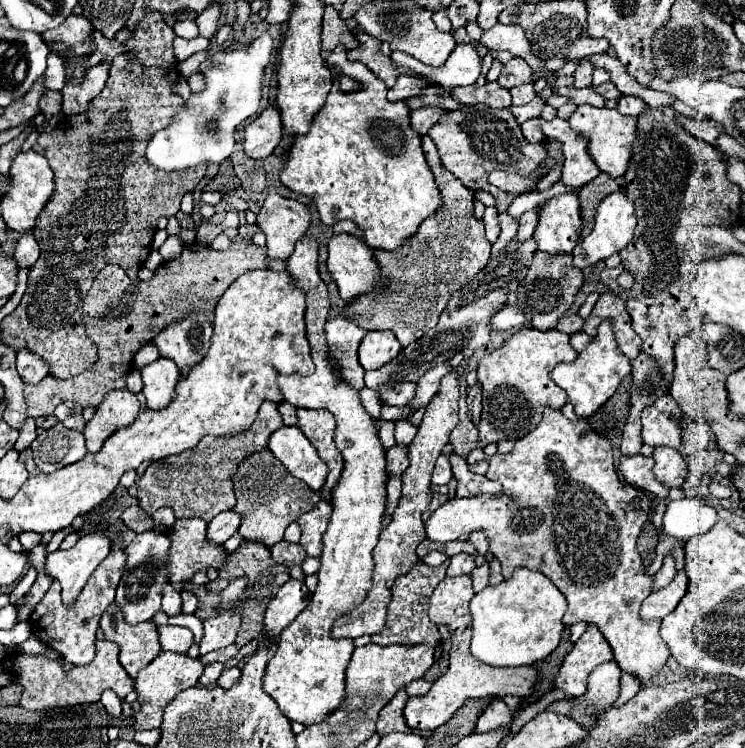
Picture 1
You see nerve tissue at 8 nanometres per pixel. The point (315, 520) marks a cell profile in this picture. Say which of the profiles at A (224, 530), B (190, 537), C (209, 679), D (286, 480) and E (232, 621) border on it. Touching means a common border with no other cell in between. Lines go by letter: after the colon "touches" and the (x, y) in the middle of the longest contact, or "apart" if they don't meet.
A: apart
B: apart
C: apart
D: touches (308, 510)
E: apart

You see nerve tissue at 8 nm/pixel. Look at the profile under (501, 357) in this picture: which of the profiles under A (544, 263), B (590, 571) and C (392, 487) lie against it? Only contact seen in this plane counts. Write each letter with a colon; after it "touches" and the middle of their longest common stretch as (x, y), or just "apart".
A: touches (542, 330)
B: touches (539, 421)
C: apart

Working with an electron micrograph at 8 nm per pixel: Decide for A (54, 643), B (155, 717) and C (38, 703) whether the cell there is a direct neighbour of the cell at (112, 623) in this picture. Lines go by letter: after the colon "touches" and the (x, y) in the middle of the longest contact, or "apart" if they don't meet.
A: touches (103, 613)
B: touches (146, 664)
C: touches (118, 657)

